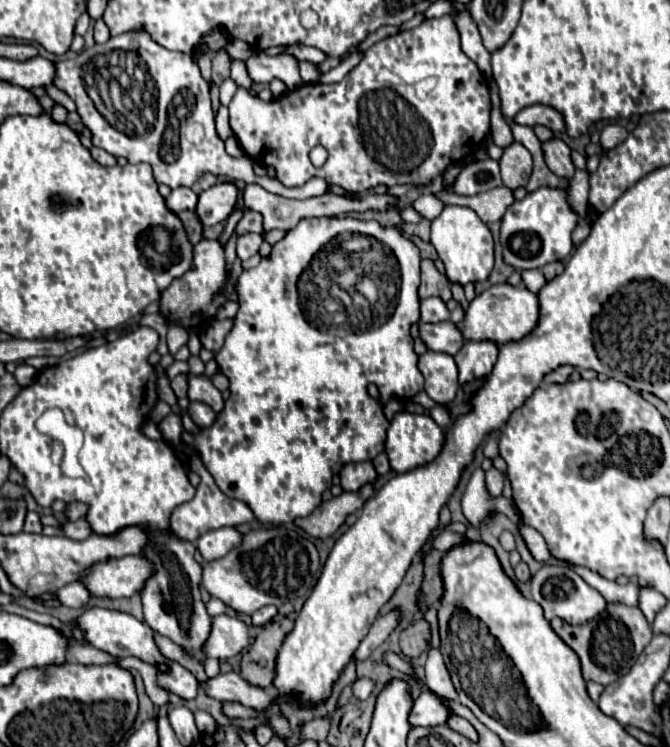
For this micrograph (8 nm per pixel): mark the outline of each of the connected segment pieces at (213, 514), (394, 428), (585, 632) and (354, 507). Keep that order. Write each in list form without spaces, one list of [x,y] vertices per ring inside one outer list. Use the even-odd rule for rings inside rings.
[[[193,463],[193,469],[199,473],[201,483],[197,487],[197,493],[191,501],[179,505],[173,515],[171,515],[171,527],[173,531],[179,535],[179,539],[183,541],[197,541],[199,535],[203,535],[205,531],[211,529],[221,529],[221,527],[235,527],[241,523],[249,523],[255,519],[253,511],[247,507],[247,503],[239,501],[239,499],[231,499],[227,495],[223,495],[215,483],[215,479],[211,477],[211,473],[201,465],[201,463]]]
[[[399,411],[393,415],[393,419],[389,423],[385,453],[389,457],[391,469],[395,473],[405,473],[405,471],[411,471],[411,469],[435,459],[441,453],[443,443],[445,443],[445,431],[429,415],[415,415],[415,413]]]
[[[609,605],[603,615],[585,625],[569,625],[567,621],[555,617],[551,619],[551,627],[579,655],[583,665],[583,679],[601,685],[609,685],[615,679],[627,675],[627,671],[635,665],[635,659],[653,637],[647,619],[643,619],[643,613],[637,607],[627,605]]]
[[[367,483],[353,493],[343,491],[341,495],[323,501],[319,507],[315,507],[315,511],[309,517],[295,519],[295,523],[313,537],[329,537],[345,523],[345,517],[359,511],[373,493],[373,483]]]

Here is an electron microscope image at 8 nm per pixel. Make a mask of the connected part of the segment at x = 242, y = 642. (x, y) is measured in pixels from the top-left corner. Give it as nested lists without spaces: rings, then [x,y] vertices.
[[[219,615],[211,619],[211,633],[207,643],[203,643],[203,655],[227,661],[233,655],[241,653],[249,645],[247,625],[239,617]]]

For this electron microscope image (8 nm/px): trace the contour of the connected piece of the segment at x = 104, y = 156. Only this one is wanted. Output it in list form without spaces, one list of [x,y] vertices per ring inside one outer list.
[[[91,147],[91,155],[93,155],[93,159],[95,159],[97,163],[101,163],[101,165],[115,165],[115,163],[117,163],[117,159],[115,159],[111,153],[103,151],[101,147]]]

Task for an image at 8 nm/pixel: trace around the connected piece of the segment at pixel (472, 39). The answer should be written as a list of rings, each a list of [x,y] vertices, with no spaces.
[[[469,11],[459,13],[459,17],[457,17],[457,27],[459,27],[461,39],[463,39],[463,53],[465,53],[469,59],[473,59],[473,61],[477,63],[477,67],[483,71],[483,75],[489,79],[489,77],[491,77],[491,63],[489,63],[491,55],[489,55],[489,51],[483,47],[481,35],[479,35],[475,23],[471,21]]]

